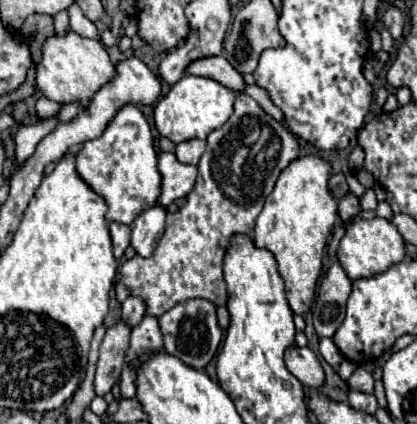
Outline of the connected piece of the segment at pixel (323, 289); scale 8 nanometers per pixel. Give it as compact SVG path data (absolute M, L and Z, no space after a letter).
M333 263L325 273L315 303L313 303L313 327L319 337L333 337L341 321L345 319L345 303L351 293L351 279L339 263Z

